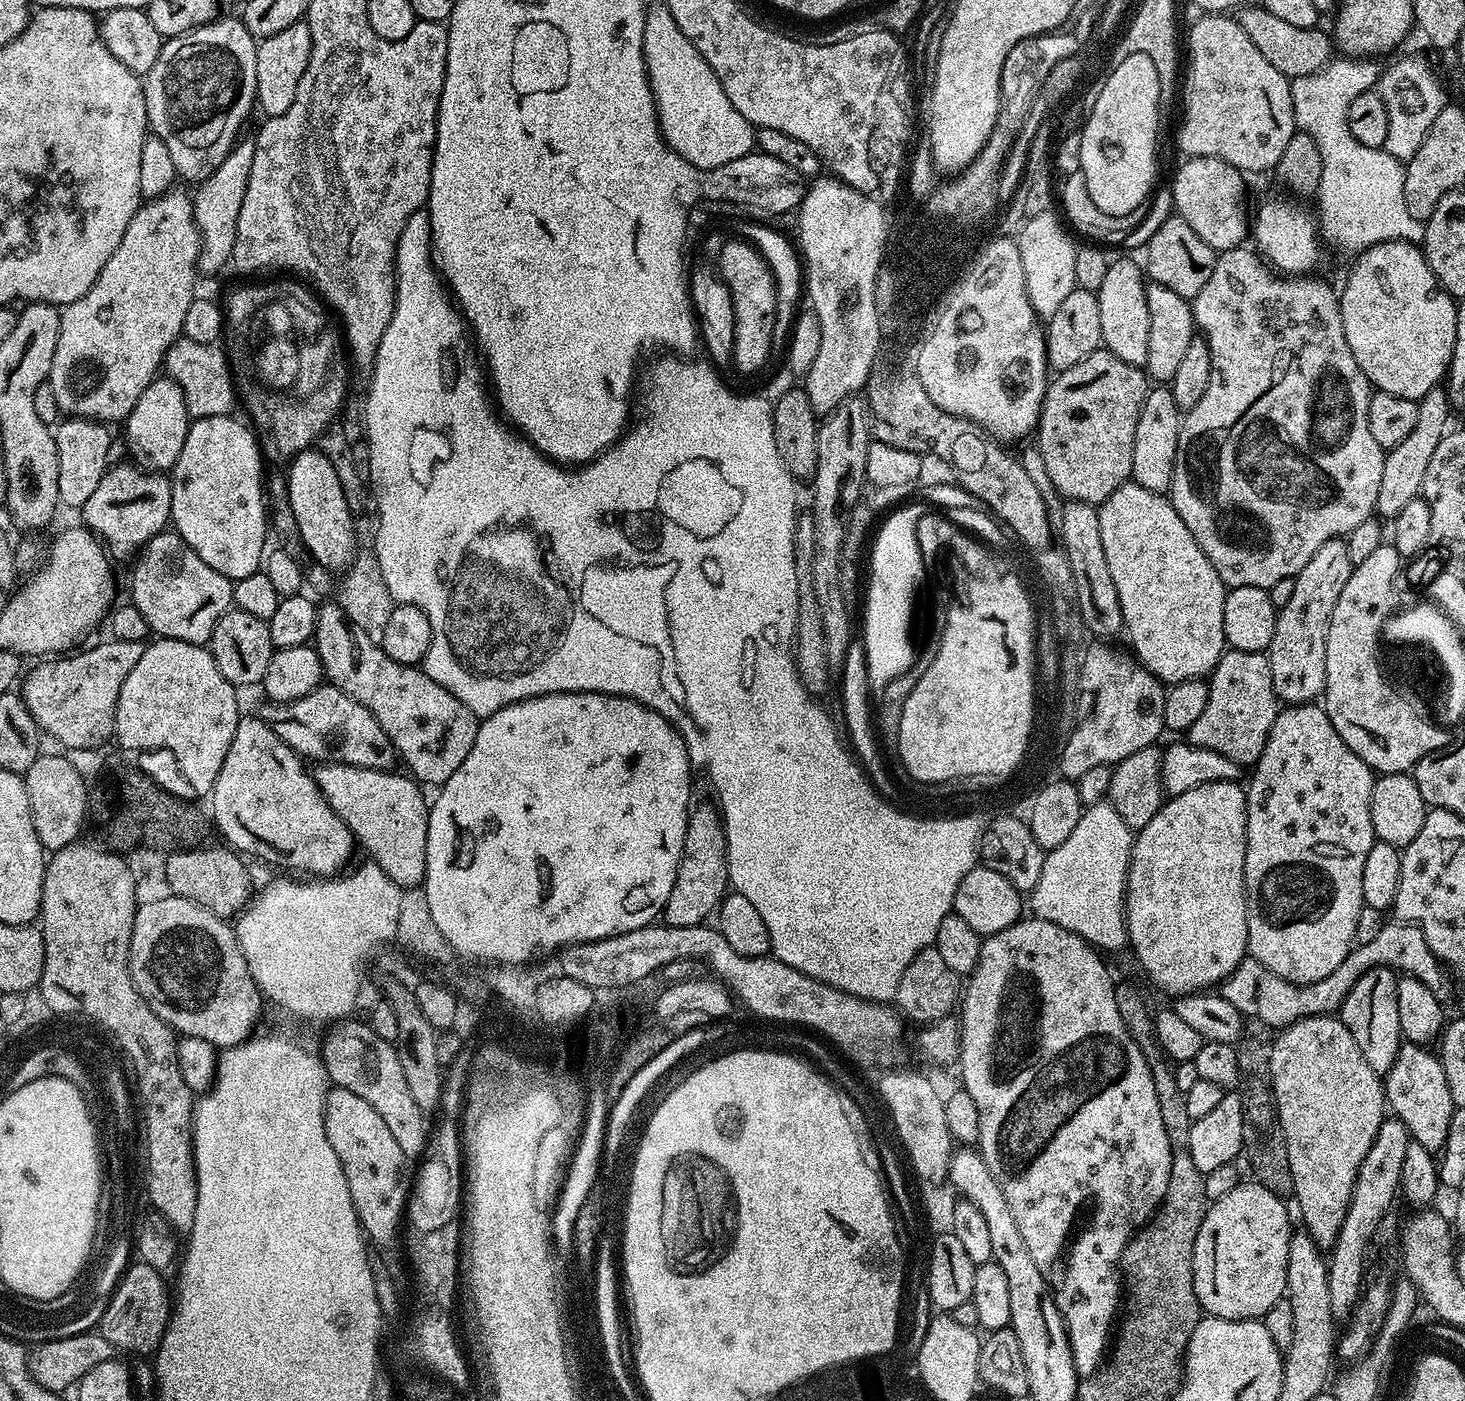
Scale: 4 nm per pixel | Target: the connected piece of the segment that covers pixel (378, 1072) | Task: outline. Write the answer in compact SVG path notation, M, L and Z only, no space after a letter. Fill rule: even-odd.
M352 1022L337 1023L333 1027L336 1029L324 1040L322 1059L324 1068L328 1072L329 1081L337 1088L345 1088L358 1094L358 1098L366 1098L366 1102L370 1102L370 1106L374 1106L374 1110L378 1110L378 1114L382 1114L390 1134L398 1141L398 1146L402 1146L405 1161L419 1161L428 1147L430 1124L426 1119L426 1113L416 1105L414 1097L410 1094L410 1085L407 1084L406 1077L402 1074L402 1062L398 1062L396 1044L393 1041L378 1038L378 1034L374 1034L374 1030L368 1027L367 1023L348 1023Z

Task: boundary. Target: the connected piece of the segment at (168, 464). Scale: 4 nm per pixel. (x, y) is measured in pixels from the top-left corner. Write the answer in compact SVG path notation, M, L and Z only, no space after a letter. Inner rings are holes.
M167 378L152 380L122 424L122 439L131 463L149 474L167 473L178 462L178 454L182 454L182 442L186 442L189 423L182 388Z

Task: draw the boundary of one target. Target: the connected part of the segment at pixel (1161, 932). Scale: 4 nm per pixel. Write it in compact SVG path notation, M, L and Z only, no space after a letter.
M1210 782L1206 786L1194 786L1194 790L1186 790L1186 794L1178 794L1177 796L1165 799L1164 805L1158 810L1158 814L1154 814L1154 818L1150 818L1150 822L1146 822L1146 826L1135 833L1132 841L1132 857L1130 858L1130 866L1128 867L1128 889L1124 892L1124 923L1128 925L1128 944L1130 948L1136 951L1136 960L1144 967L1145 974L1148 975L1162 991L1169 992L1169 997L1189 996L1191 992L1203 992L1211 989L1213 986L1219 985L1234 970L1234 966L1238 966L1238 962L1242 962L1246 958L1246 953L1248 952L1248 899L1244 893L1244 867L1246 866L1247 813L1248 797L1245 789L1241 787L1239 783Z

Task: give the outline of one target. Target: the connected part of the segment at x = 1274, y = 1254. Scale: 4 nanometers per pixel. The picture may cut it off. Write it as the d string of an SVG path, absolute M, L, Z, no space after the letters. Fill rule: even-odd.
M1241 1182L1226 1198L1208 1205L1194 1242L1194 1294L1198 1294L1201 1309L1209 1316L1227 1320L1258 1320L1286 1296L1286 1262L1290 1250L1293 1225L1288 1225L1285 1201L1258 1182Z

